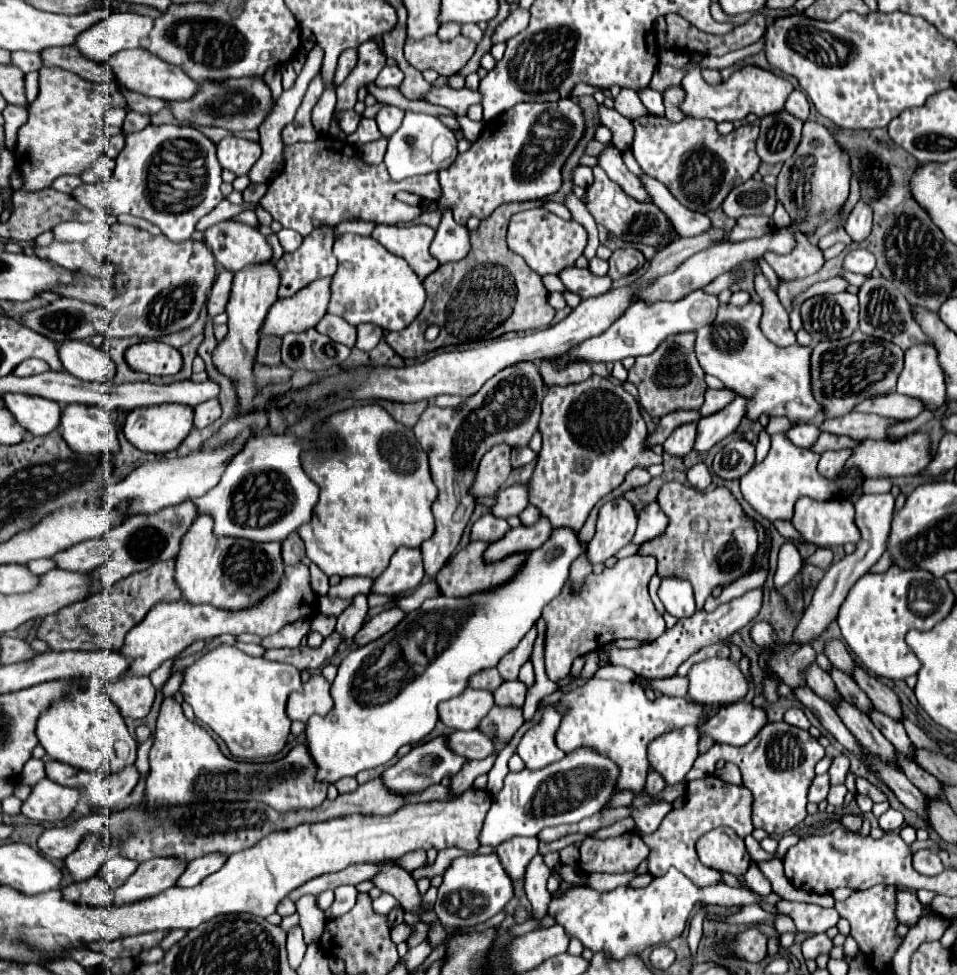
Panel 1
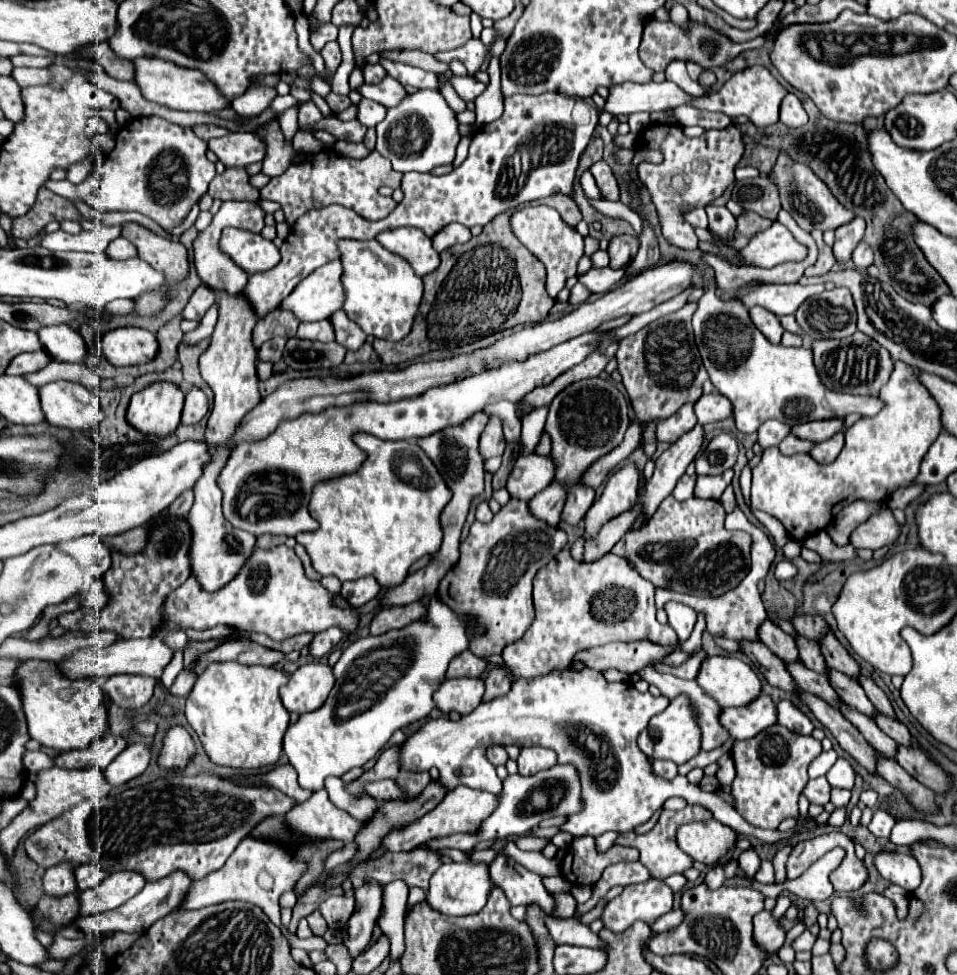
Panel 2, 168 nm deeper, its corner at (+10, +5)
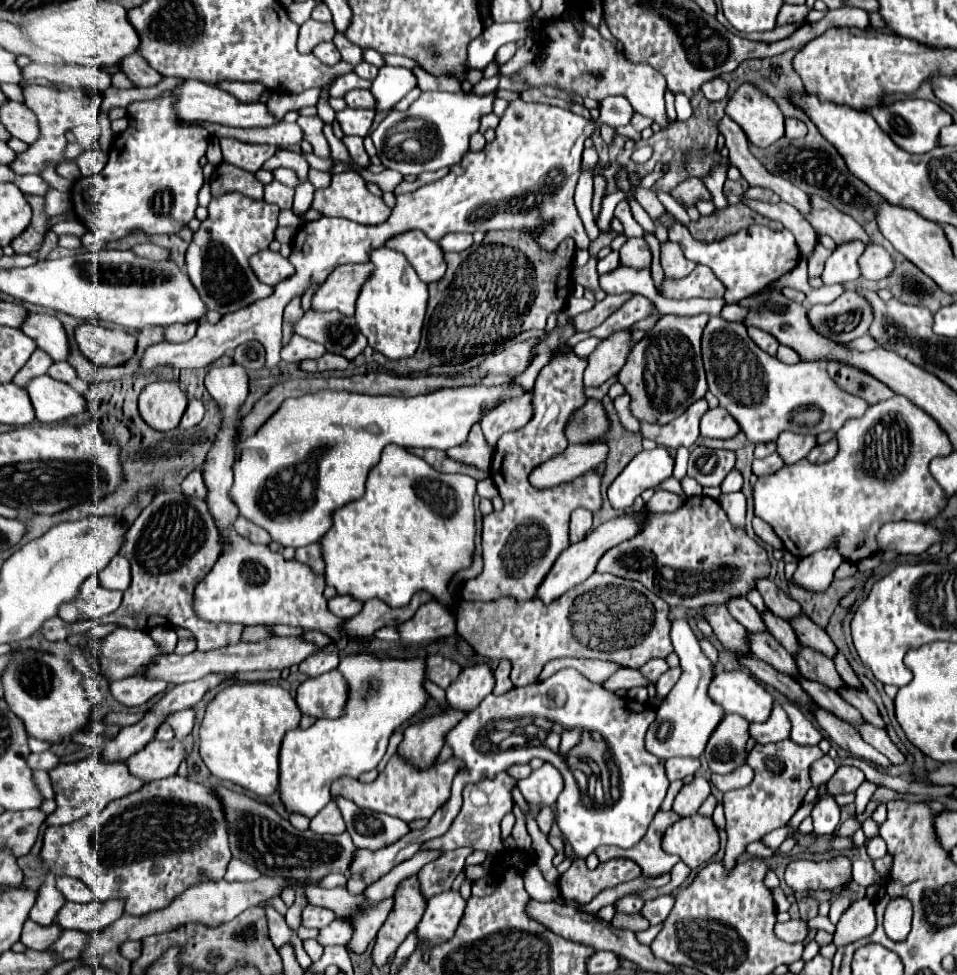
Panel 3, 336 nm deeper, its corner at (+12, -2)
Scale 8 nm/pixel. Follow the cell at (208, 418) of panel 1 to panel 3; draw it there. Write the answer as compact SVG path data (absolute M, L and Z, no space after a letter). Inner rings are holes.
M190 400L190 402L188 402L188 408L186 408L186 412L184 412L184 416L182 416L178 428L182 428L182 430L192 428L192 426L200 424L202 418L204 418L204 404L202 404L200 400Z

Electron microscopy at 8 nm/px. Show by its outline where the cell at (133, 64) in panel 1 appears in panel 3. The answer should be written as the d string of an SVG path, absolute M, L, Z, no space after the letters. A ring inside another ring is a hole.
M184 80L178 88L174 88L174 96L178 98L176 114L182 120L202 120L202 122L212 122L212 124L222 124L222 126L232 126L232 128L268 128L280 122L278 118L272 116L266 104L240 102L236 96L200 80Z

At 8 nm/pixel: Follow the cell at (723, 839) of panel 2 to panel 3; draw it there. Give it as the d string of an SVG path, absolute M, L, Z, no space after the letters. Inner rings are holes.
M694 814L680 818L666 830L662 848L668 854L680 856L680 860L694 870L718 852L720 838L712 818Z

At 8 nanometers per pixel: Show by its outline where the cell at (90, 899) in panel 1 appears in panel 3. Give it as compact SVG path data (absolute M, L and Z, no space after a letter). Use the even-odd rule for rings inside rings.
M26 920L24 928L22 928L20 942L28 950L40 950L42 952L42 950L48 950L58 936L60 936L60 928L56 924L52 924L52 926L38 926L32 920Z

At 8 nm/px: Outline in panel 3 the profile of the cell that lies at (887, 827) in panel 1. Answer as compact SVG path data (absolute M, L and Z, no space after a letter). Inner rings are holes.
M878 836L878 838L872 838L868 844L866 844L866 850L868 850L868 856L872 860L876 858L882 858L886 854L886 846L884 846L884 840Z

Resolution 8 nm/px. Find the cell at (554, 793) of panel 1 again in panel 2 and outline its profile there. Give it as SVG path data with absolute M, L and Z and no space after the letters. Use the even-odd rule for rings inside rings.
M556 763L554 767L546 771L538 771L538 775L530 775L530 777L524 777L520 773L508 775L502 781L502 791L496 795L496 799L498 799L498 807L492 811L490 817L482 821L482 827L478 827L478 831L432 839L426 845L432 849L454 847L460 851L468 851L468 849L474 849L482 841L494 841L494 839L526 833L538 827L538 823L544 819L558 817L558 815L574 815L576 811L582 811L582 783L572 763L564 763L564 765Z

